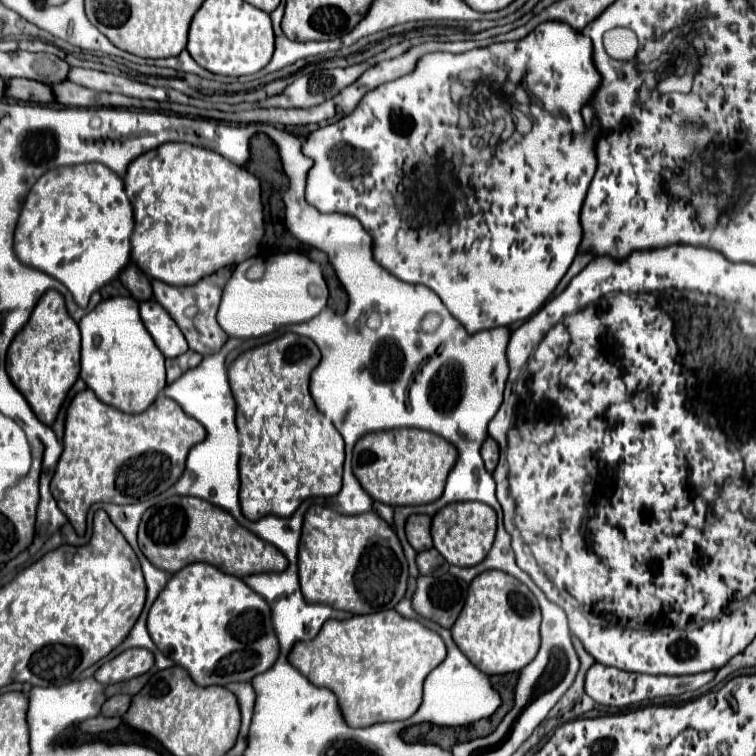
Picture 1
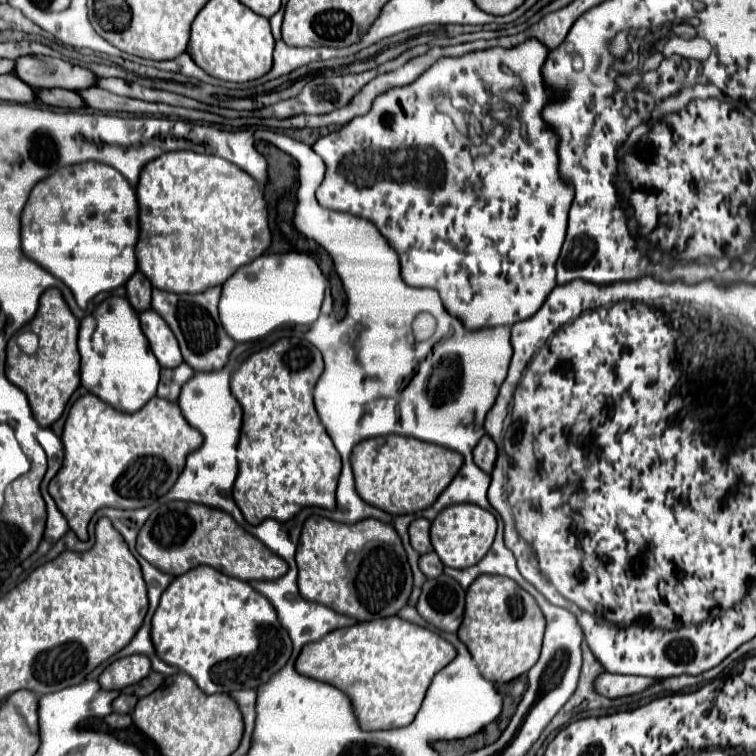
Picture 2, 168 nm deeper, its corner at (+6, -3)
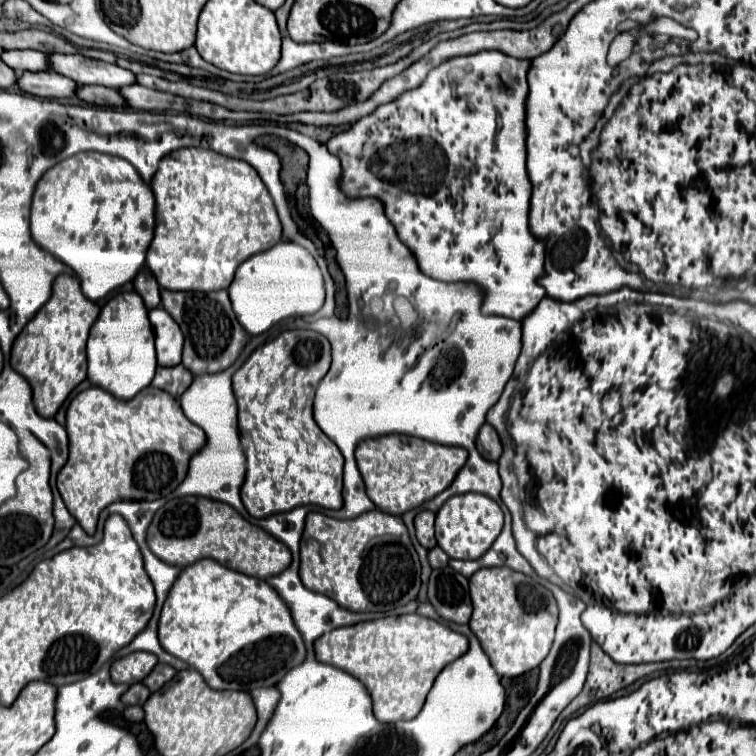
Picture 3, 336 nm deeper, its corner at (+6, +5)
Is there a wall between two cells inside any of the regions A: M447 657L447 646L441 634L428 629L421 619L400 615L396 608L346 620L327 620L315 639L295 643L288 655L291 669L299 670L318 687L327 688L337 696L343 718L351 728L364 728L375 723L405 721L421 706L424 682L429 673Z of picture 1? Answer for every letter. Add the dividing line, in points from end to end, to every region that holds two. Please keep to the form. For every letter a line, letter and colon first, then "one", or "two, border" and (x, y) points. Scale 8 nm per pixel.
A: one

